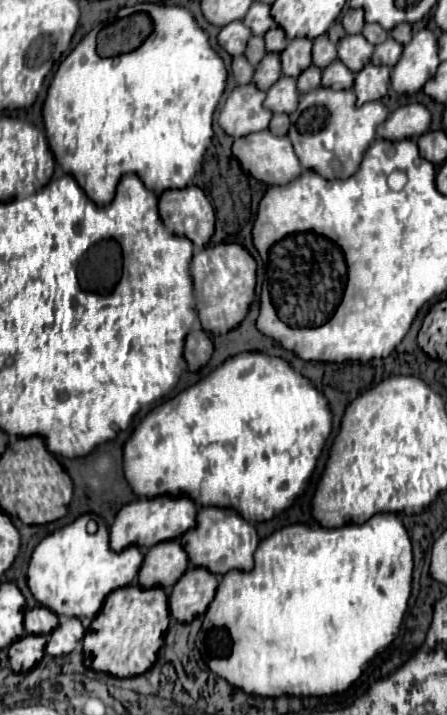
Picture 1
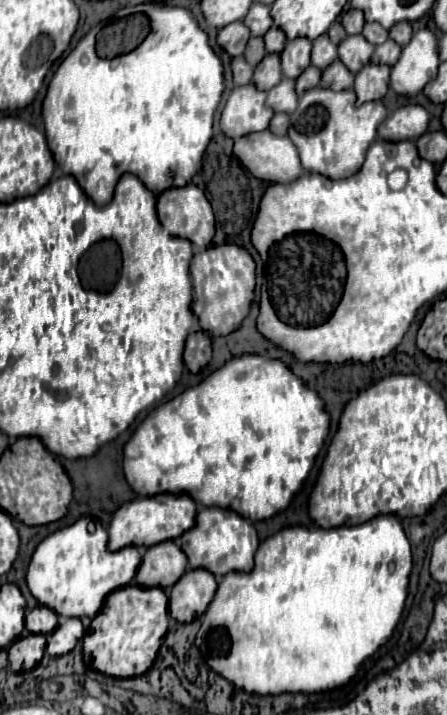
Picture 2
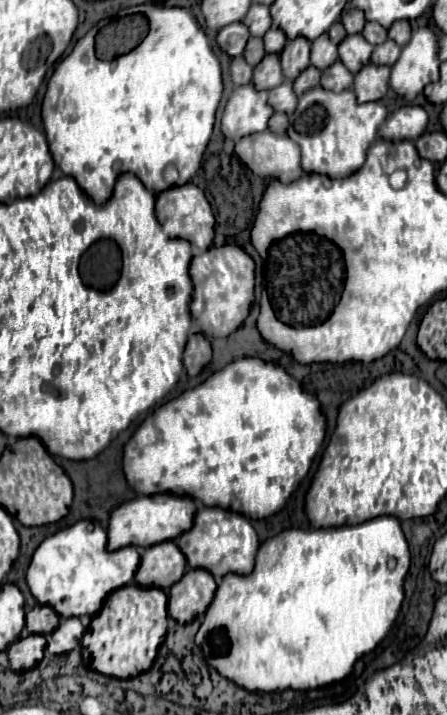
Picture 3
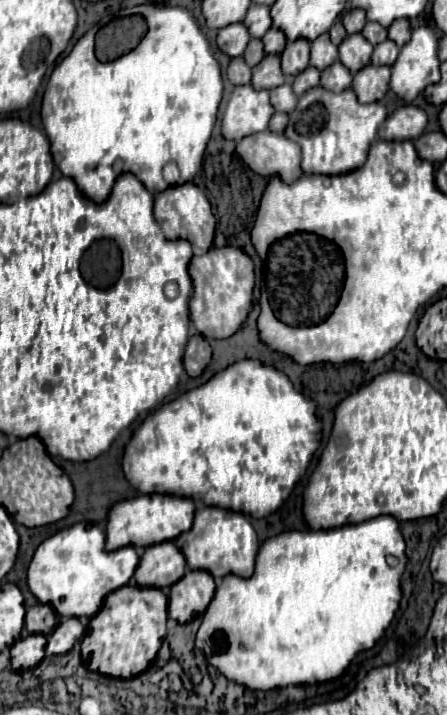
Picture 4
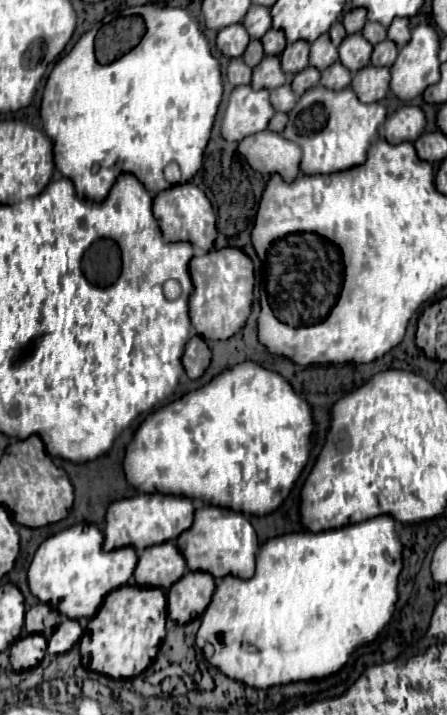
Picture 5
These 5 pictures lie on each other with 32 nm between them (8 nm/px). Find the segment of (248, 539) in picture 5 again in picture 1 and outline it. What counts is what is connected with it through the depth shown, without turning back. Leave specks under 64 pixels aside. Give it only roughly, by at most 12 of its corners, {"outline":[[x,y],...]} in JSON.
{"outline":[[202,508],[180,540],[216,576],[250,570],[258,534],[230,508]]}

